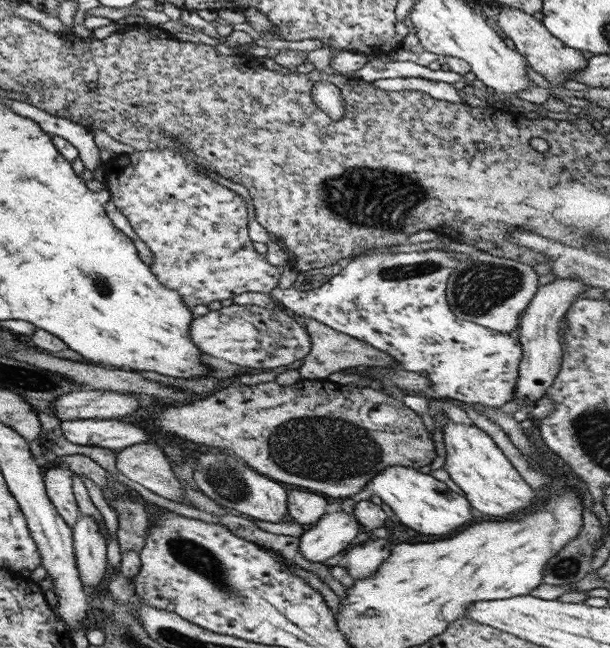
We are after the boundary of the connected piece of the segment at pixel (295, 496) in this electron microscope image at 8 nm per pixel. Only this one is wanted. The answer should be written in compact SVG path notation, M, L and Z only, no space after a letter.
M289 490L287 492L288 514L298 524L309 527L318 522L333 507L327 497L305 490Z

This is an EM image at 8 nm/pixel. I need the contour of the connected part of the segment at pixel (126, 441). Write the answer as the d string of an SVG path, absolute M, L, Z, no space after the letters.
M116 419L62 420L60 424L64 437L77 446L119 451L150 439L142 428Z

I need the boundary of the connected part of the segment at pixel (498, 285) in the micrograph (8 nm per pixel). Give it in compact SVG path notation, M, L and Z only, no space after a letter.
M474 252L458 260L452 274L448 275L447 302L460 320L508 334L518 329L523 313L538 292L538 277L536 271L522 261Z

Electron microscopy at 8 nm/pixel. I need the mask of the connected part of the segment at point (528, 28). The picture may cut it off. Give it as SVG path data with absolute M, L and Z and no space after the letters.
M499 5L500 13L498 14L496 24L498 28L505 32L512 40L514 48L526 58L530 66L541 74L551 83L562 84L570 80L572 73L578 69L584 69L588 59L586 59L582 50L576 50L566 46L559 38L556 38L545 26L542 21L538 21L534 15L526 14L524 11L514 8L510 5Z

